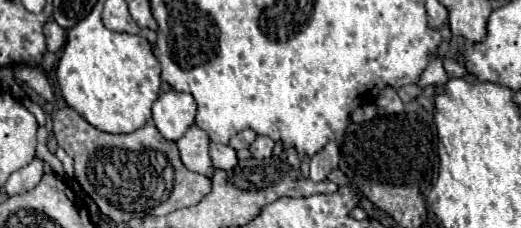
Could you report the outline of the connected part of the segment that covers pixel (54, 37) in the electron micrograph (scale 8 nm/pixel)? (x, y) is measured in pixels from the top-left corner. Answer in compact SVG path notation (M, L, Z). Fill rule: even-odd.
M48 20L44 26L44 36L48 42L48 50L58 52L66 40L66 30L62 26L58 26L56 20Z

